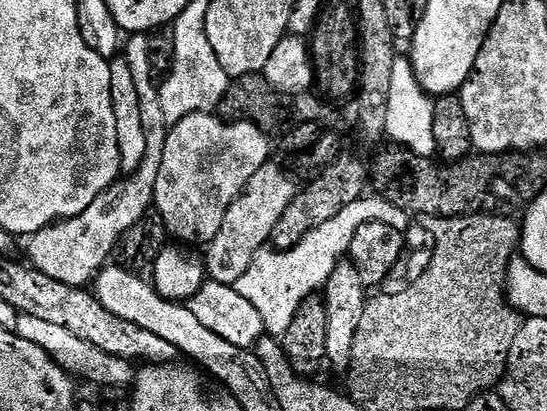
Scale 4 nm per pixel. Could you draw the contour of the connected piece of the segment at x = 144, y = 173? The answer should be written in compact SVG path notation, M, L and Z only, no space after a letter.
M135 33L130 36L131 39L126 40L125 56L129 63L130 72L133 73L134 84L137 87L138 100L141 105L141 122L144 125L145 138L148 141L145 150L144 160L135 172L128 174L126 177L120 178L107 191L102 191L97 197L97 201L93 201L93 205L89 205L89 209L85 209L85 213L81 213L72 219L65 219L58 223L52 223L51 226L41 229L36 235L30 236L26 240L27 255L30 266L36 271L45 273L45 277L49 277L53 281L63 282L65 285L86 288L88 284L94 280L95 276L108 266L110 257L118 248L119 238L130 229L133 225L137 225L152 210L155 201L155 186L157 185L157 173L161 173L161 165L165 157L165 141L167 140L167 132L169 124L165 121L165 113L161 113L161 101L159 100L160 84L155 83L155 75L151 72L151 43L146 34Z

